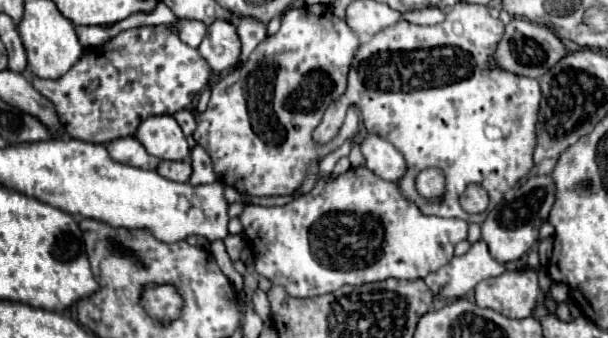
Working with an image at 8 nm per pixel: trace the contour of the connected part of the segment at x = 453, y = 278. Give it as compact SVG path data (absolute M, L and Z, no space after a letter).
M483 240L471 244L469 252L463 256L455 256L447 266L431 272L425 278L425 284L431 288L435 296L441 298L463 298L469 290L475 288L477 282L499 276L505 272L505 266L491 258L487 244Z

